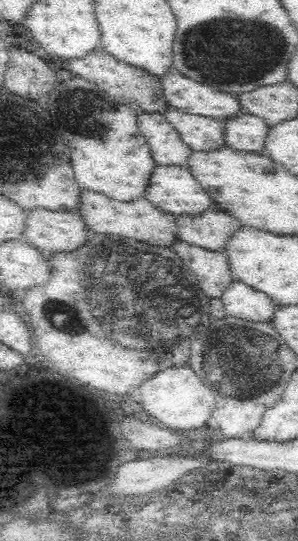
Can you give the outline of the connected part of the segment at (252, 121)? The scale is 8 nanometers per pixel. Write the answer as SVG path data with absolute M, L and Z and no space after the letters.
M240 113L235 118L223 120L223 144L225 147L255 154L263 149L268 127L261 118Z

